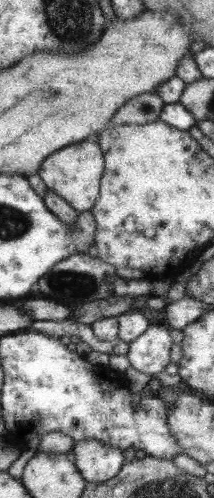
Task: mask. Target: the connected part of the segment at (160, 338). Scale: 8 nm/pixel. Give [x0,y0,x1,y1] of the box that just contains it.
[126,323,174,376]

